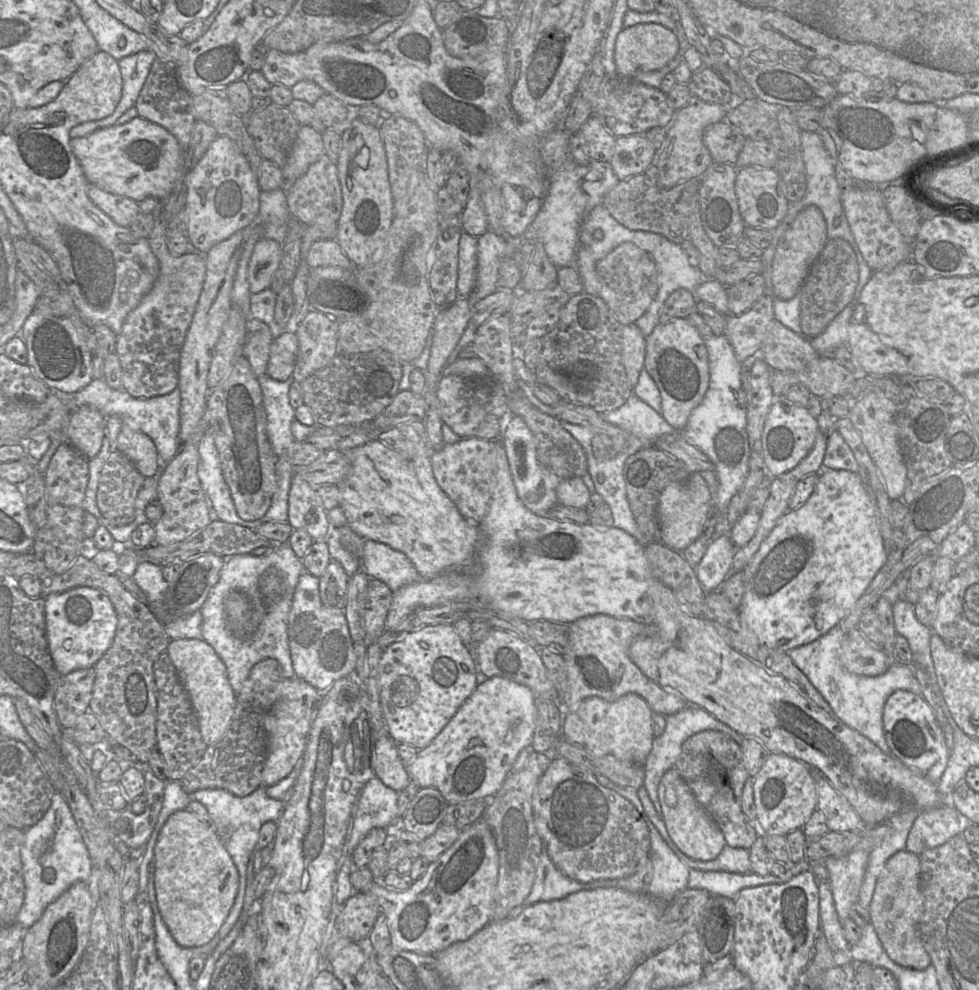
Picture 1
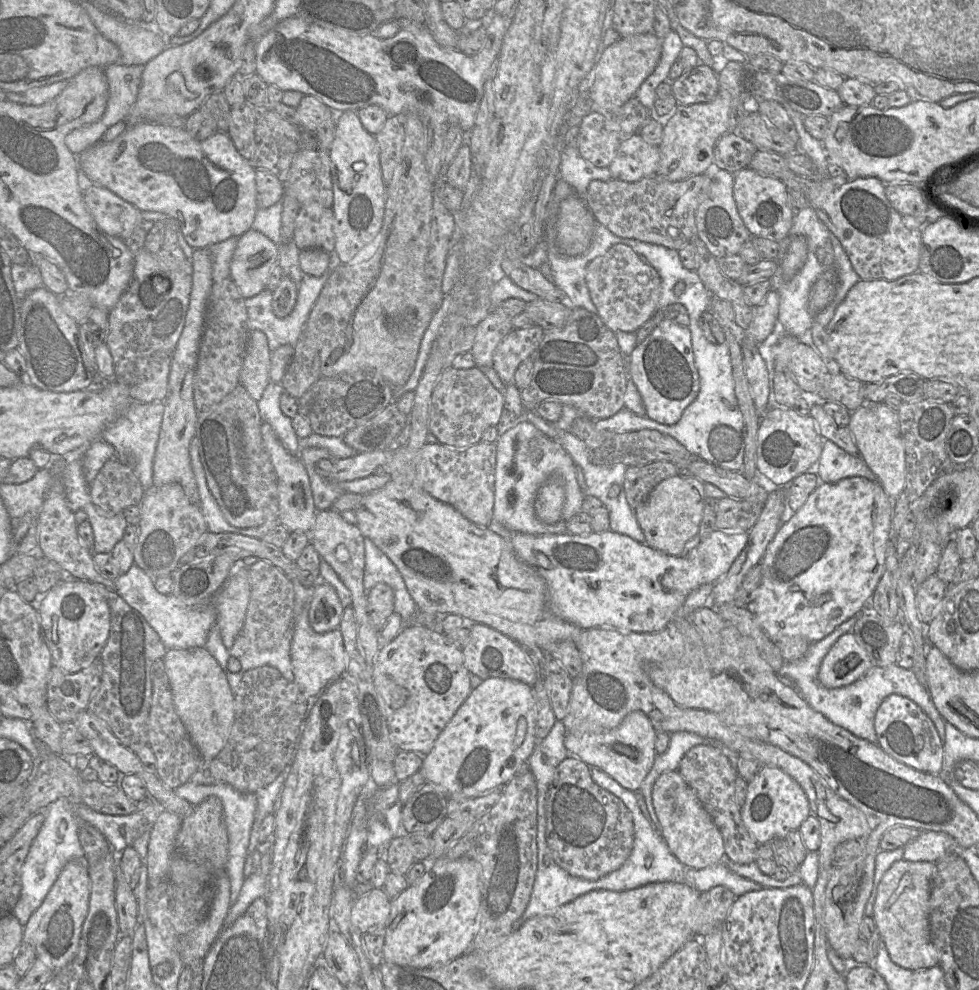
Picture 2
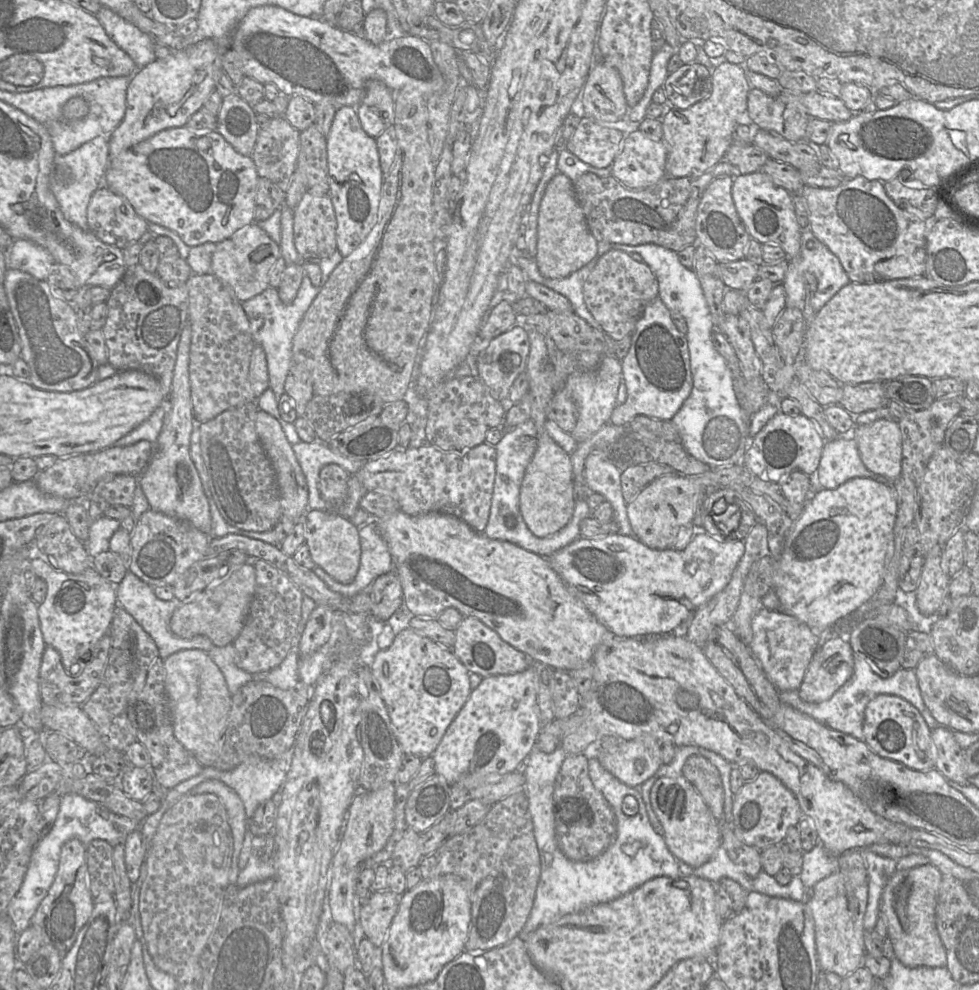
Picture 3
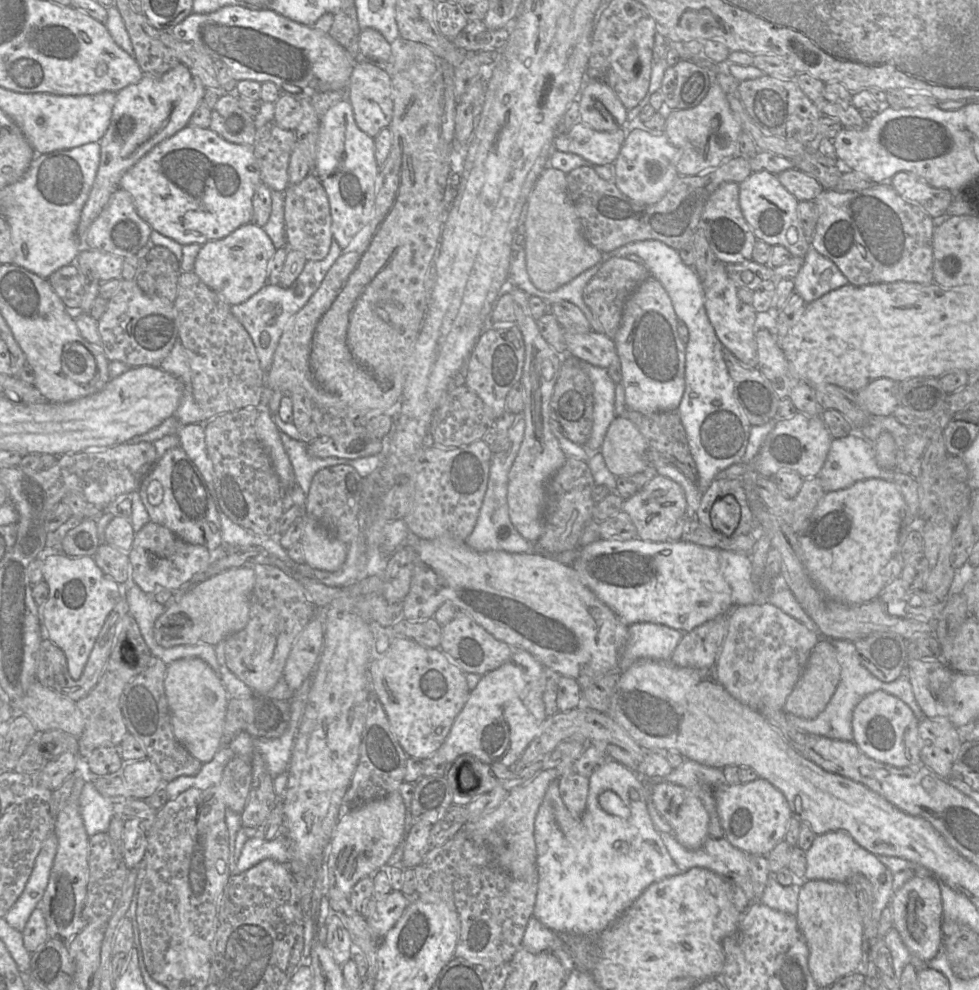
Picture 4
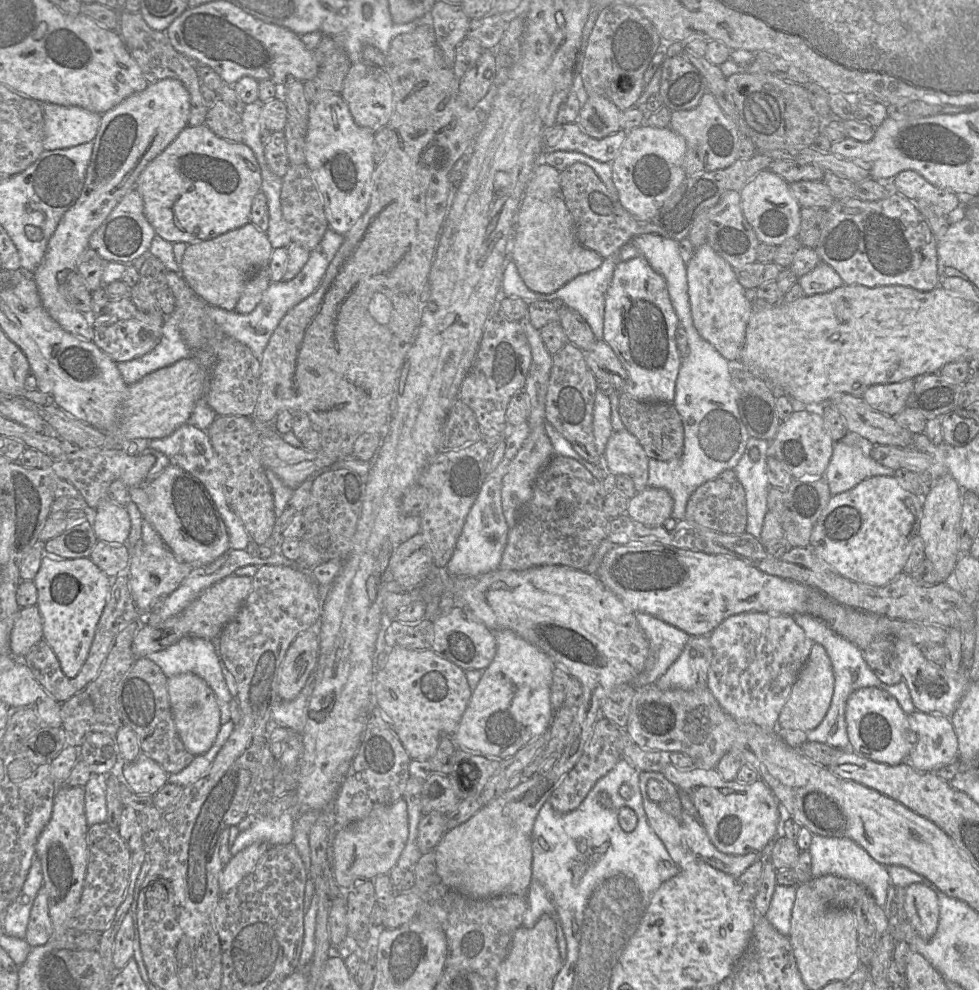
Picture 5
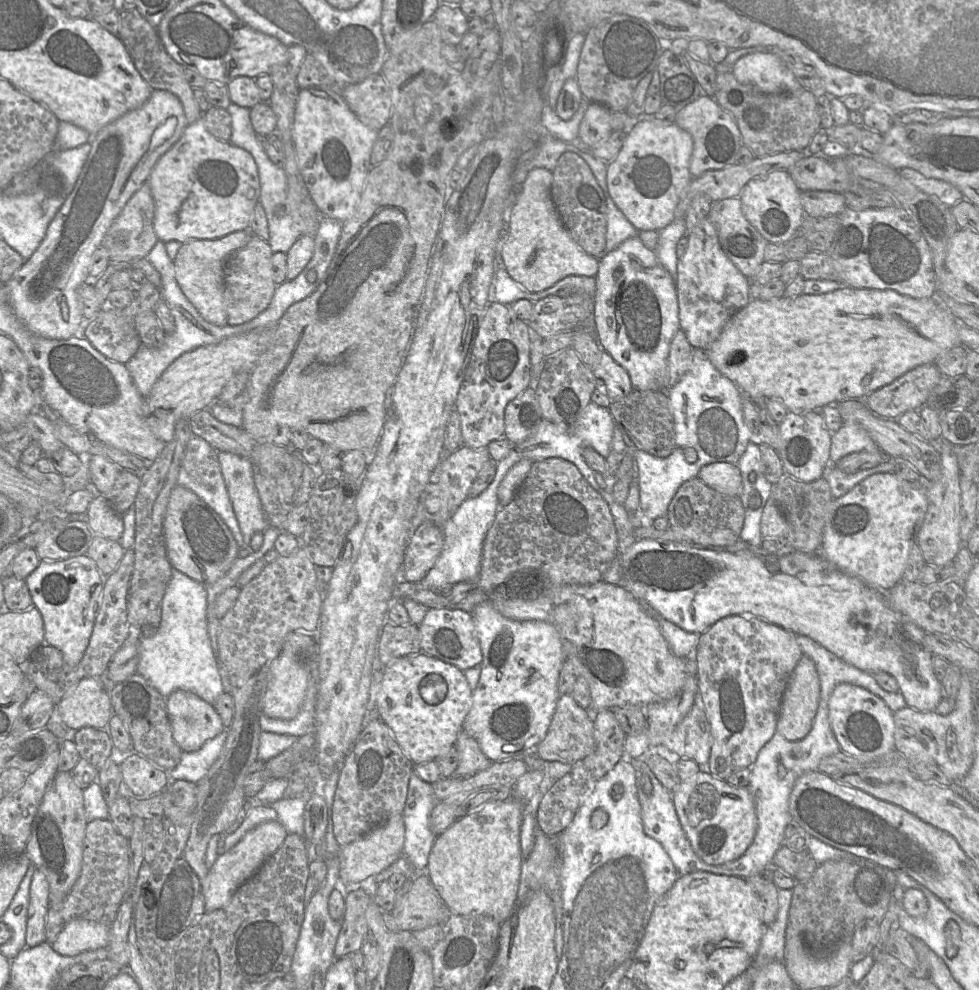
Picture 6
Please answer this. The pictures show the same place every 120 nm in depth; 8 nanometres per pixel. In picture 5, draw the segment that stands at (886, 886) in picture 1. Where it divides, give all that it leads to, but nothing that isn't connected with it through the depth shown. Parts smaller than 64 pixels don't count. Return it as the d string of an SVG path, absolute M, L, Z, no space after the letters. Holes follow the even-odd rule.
M921 883L906 888L904 909L915 932L924 940L931 939L938 927L939 903L935 891Z

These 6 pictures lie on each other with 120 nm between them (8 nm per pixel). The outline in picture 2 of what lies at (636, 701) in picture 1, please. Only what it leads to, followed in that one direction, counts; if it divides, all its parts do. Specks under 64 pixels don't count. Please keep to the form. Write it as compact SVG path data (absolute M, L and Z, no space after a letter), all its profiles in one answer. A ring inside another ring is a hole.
M642 711L629 713L621 724L600 733L574 735L566 732L565 747L568 755L573 755L590 767L597 767L616 780L624 788L637 791L653 766L656 731L651 721Z

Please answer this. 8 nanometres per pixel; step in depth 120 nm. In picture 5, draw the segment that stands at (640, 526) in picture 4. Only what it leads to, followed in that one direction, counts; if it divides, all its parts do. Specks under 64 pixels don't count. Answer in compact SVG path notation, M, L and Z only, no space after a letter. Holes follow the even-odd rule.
M647 486L629 499L624 514L645 526L658 527L671 517L673 505L673 499L667 490Z

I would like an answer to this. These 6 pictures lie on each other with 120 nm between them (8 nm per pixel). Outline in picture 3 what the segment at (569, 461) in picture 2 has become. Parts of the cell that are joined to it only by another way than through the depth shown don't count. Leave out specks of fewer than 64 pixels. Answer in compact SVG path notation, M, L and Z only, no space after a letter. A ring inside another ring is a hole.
M604 355L596 370L575 371L568 376L565 386L571 393L578 409L576 426L571 433L568 433L559 428L552 420L547 420L545 423L545 429L549 436L560 445L566 453L571 455L578 443L588 439L604 424L610 422L611 414L618 405L618 389L623 381L622 369L622 361L616 356ZM528 419L514 428L506 428L502 438L495 446L496 465L491 506L487 525L483 535L493 540L512 543L527 551L549 558L556 551L568 546L580 538L580 522L592 515L586 497L575 500L573 515L568 524L558 532L544 538L531 533L525 524L519 508L519 493L527 465L537 447L537 430L534 422Z

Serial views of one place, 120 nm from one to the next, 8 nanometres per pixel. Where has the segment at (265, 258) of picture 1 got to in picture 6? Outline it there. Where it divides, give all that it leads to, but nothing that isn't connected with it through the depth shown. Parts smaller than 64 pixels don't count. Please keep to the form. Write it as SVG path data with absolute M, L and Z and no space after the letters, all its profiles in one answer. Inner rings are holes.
M250 230L230 233L217 239L198 239L182 243L173 260L175 277L183 294L209 323L223 326L227 324L224 306L224 267L227 259L243 248L251 239Z

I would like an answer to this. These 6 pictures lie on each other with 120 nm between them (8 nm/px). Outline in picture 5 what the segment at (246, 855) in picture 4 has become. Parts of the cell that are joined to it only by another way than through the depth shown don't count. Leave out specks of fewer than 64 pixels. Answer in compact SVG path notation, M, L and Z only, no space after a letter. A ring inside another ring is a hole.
M296 804L277 818L255 815L255 820L250 827L240 832L234 840L230 847L231 855L234 856L244 848L258 842L265 842L269 846L291 843L294 820L301 813Z

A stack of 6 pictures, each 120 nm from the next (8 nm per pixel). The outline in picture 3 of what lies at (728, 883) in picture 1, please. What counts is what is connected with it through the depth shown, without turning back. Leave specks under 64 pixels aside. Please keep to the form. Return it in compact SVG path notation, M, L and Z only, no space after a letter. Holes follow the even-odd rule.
M720 845L711 858L699 867L692 867L678 861L679 876L694 875L717 883L723 878L730 878L739 883L746 891L753 891L752 879L728 856L726 849Z

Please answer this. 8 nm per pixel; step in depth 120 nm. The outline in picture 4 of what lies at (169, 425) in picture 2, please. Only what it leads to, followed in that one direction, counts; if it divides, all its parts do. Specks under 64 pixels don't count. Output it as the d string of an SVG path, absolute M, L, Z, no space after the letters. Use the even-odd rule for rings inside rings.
M179 446L168 450L157 460L143 479L138 493L149 514L150 521L170 529L188 543L205 546L212 553L216 553L222 548L221 524L215 499L198 468Z

